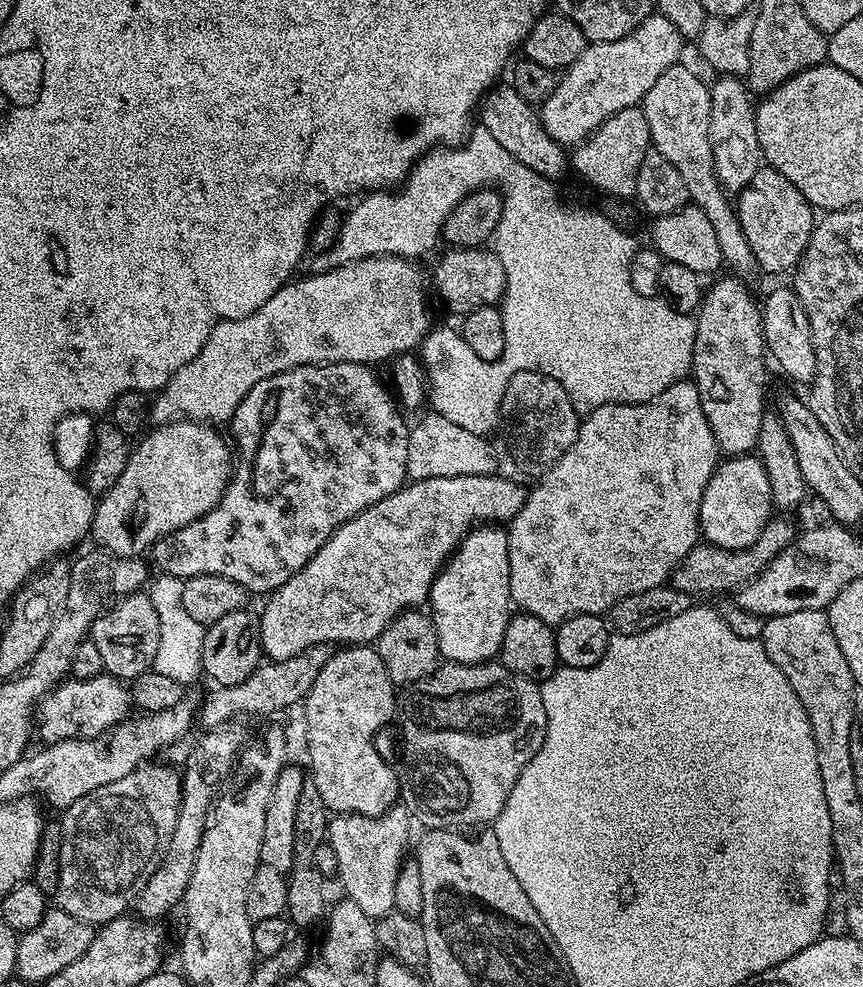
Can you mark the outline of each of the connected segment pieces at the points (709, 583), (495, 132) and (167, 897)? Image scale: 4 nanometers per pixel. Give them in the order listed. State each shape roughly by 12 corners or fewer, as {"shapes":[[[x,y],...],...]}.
{"shapes":[[[769,519],[751,548],[697,542],[671,587],[732,594],[798,535]],[[500,82],[479,127],[522,166],[560,182],[570,156],[537,109]],[[208,784],[183,785],[170,846],[136,895],[141,921],[184,899],[204,823]]]}

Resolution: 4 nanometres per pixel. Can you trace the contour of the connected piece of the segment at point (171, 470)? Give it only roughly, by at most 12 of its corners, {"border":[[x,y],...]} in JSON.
{"border":[[173,418],[129,451],[90,536],[143,557],[219,505],[232,448]]}

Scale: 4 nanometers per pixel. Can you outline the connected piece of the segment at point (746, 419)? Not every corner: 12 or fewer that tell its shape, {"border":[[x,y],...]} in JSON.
{"border":[[732,274],[695,313],[691,379],[725,457],[760,443],[764,323]]}

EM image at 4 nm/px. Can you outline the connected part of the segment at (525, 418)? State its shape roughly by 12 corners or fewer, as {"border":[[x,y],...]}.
{"border":[[541,372],[508,380],[502,432],[524,472],[543,477],[570,450],[577,412]]}

